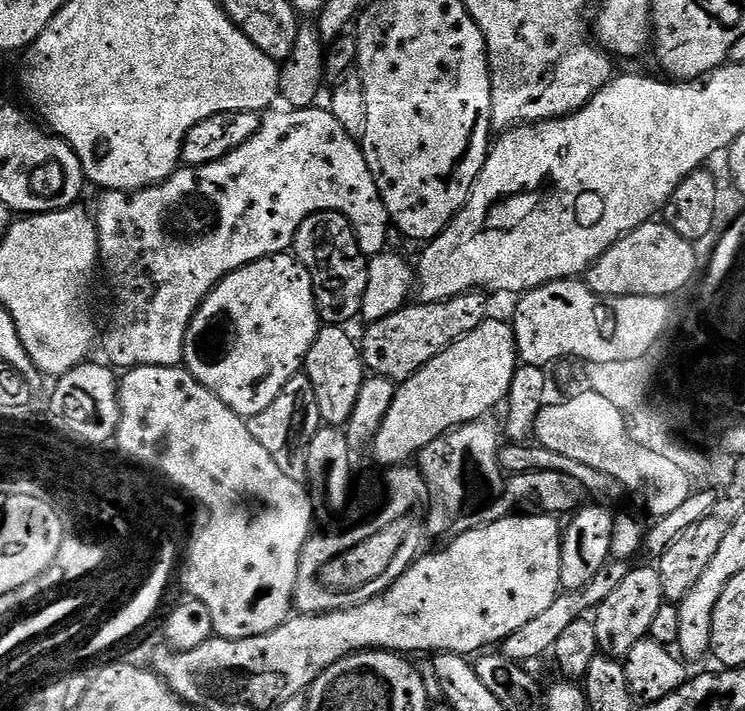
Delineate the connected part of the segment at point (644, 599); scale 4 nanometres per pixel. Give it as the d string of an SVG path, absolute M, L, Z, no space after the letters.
M633 567L618 589L606 598L594 612L593 624L598 636L598 644L603 653L622 658L639 642L650 634L650 625L658 610L665 603L662 594L662 578L657 567Z

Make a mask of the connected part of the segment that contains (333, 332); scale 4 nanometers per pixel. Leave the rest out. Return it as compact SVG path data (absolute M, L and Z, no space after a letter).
M340 326L321 327L312 349L306 353L306 375L314 386L320 419L328 426L344 426L348 423L366 377L364 358L357 341L352 341L344 331Z

